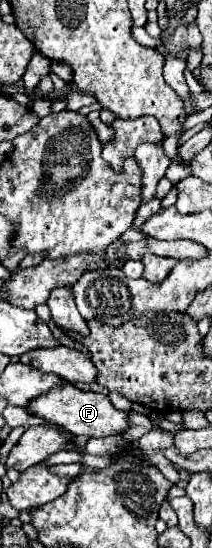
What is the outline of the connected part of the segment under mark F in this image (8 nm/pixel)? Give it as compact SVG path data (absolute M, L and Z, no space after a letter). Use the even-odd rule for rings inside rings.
M62 381L62 385L56 385L56 389L50 389L44 393L44 397L36 397L32 405L26 407L30 413L66 427L74 435L90 435L90 437L106 437L114 433L122 433L128 427L126 413L118 411L110 399L102 393L92 393L92 391L80 391L68 381Z

